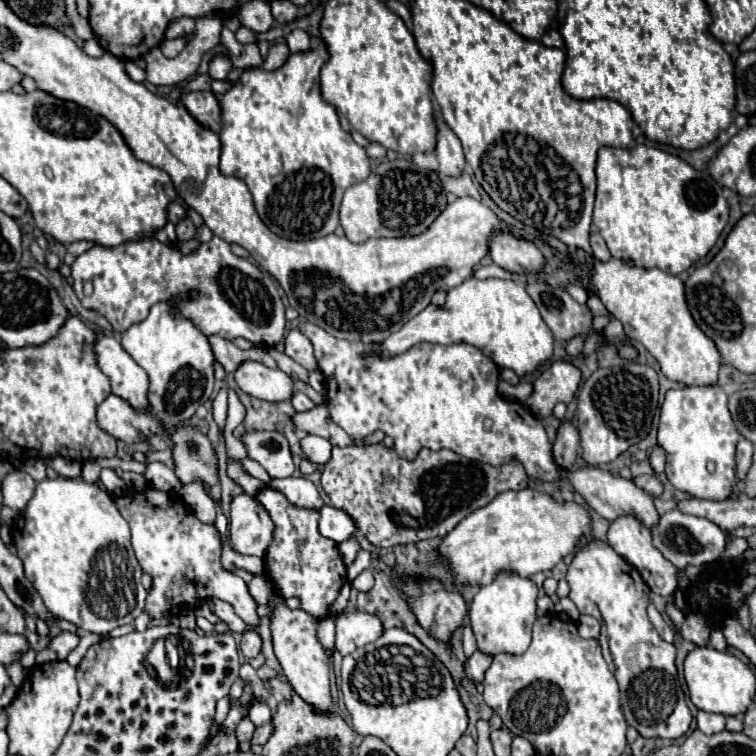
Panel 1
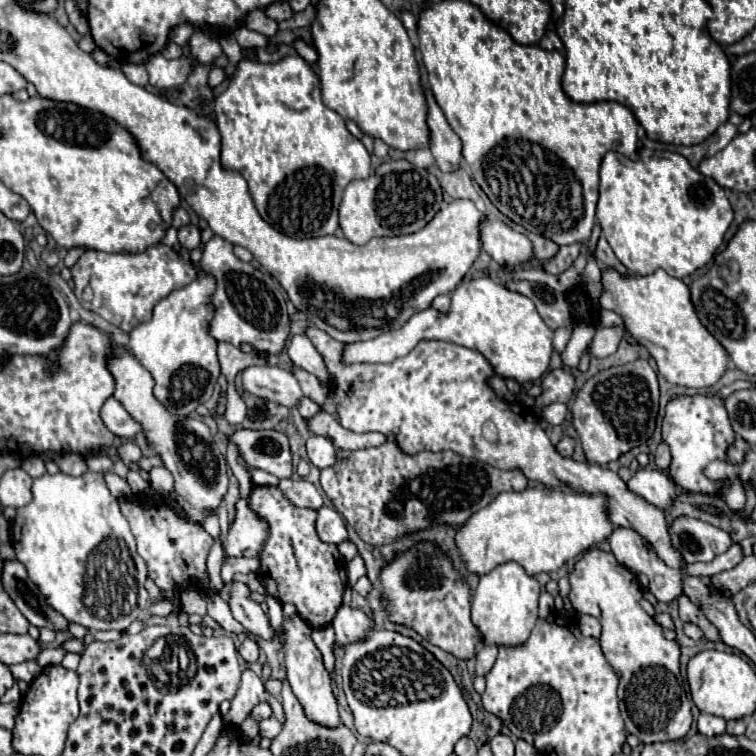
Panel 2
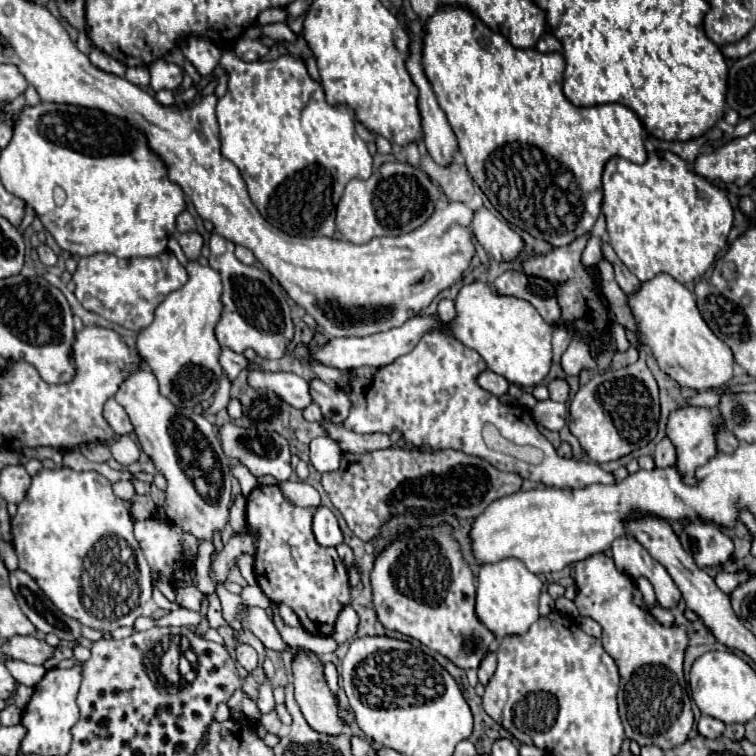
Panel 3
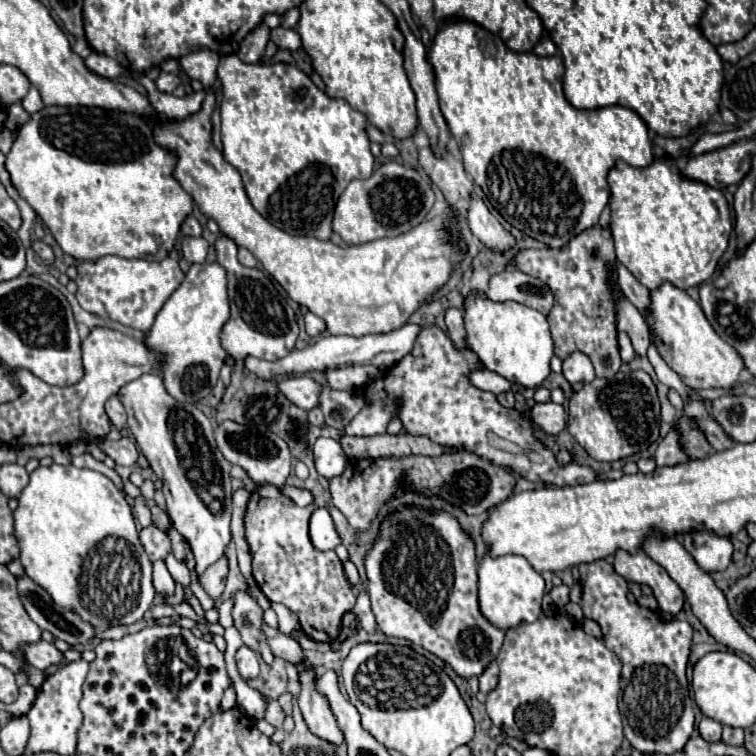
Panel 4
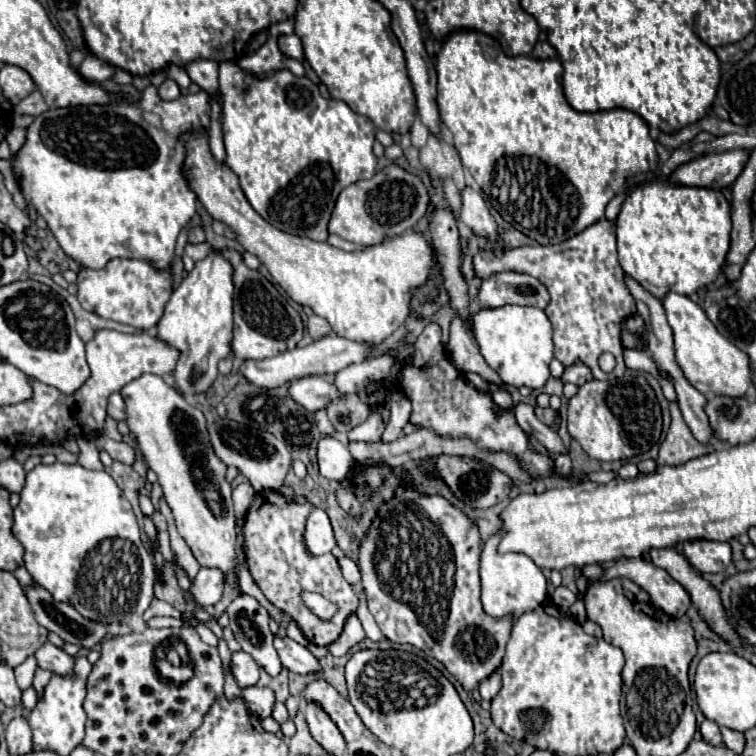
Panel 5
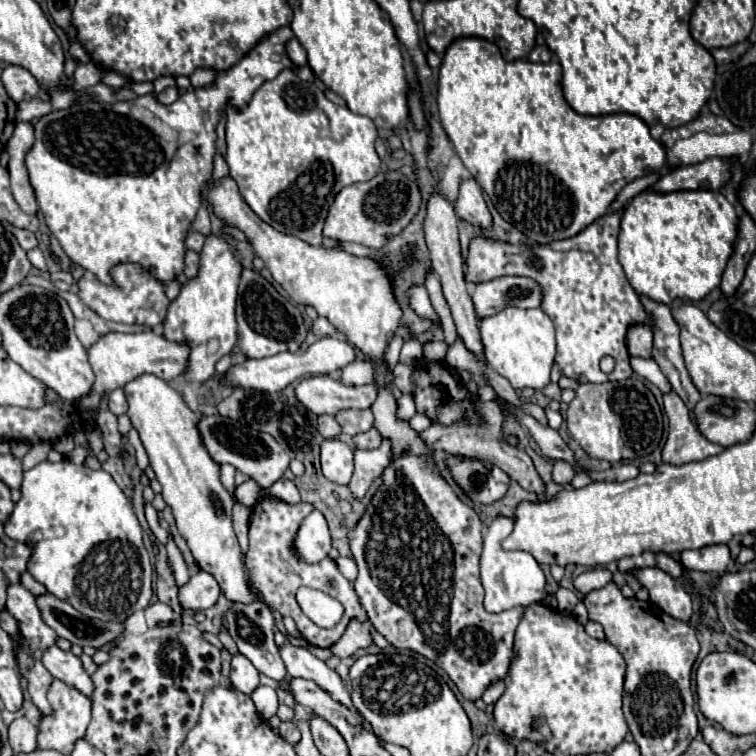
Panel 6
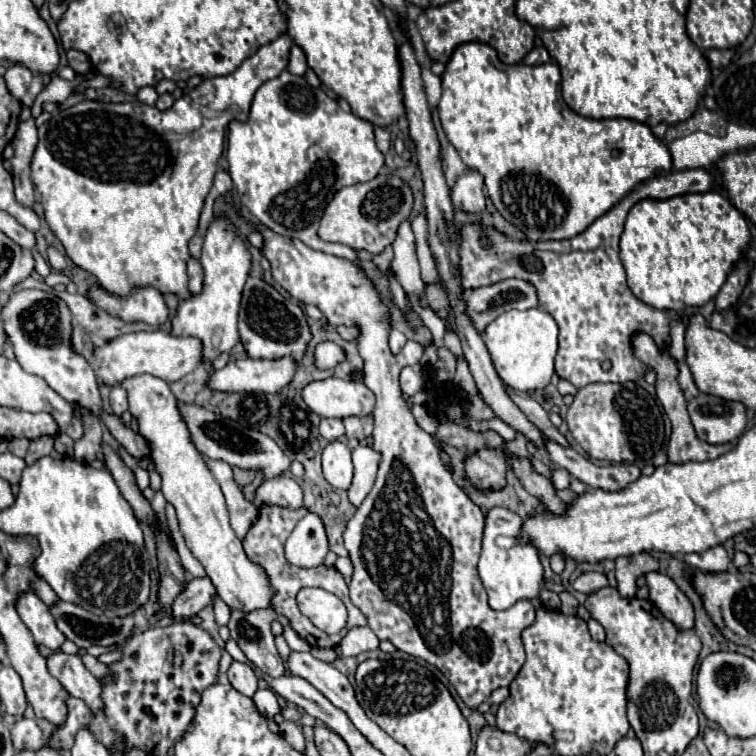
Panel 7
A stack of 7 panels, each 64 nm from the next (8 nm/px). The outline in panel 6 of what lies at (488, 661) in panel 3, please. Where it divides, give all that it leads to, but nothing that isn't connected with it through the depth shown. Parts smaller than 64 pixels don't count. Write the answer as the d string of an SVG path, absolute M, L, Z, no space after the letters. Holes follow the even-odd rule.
M496 682L496 684L488 686L488 690L484 692L482 700L484 700L486 704L494 704L502 694L504 694L504 682Z

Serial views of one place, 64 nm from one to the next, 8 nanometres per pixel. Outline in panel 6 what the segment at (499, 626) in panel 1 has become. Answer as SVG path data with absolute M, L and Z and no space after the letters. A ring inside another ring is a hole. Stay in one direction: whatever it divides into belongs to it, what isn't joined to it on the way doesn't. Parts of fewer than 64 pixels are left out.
M496 516L486 530L484 536L484 552L480 556L480 578L486 590L484 606L488 612L504 612L514 606L530 606L540 602L544 596L544 572L536 558L530 552L506 552L500 548L502 538L510 536L514 528L514 520L508 516Z

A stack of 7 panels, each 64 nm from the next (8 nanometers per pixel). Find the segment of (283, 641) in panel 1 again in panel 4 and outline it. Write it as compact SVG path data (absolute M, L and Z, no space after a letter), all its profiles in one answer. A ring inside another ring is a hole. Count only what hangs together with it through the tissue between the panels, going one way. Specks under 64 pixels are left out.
M304 670L300 674L300 682L302 682L302 692L300 692L298 704L310 732L320 736L322 740L328 740L330 744L342 744L344 734L340 732L336 718L332 716L328 700L316 692L314 674L310 670Z

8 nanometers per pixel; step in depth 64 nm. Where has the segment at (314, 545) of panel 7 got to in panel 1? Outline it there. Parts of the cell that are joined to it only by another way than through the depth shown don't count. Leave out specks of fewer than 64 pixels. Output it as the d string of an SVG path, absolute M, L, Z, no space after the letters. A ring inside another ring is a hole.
M322 506L320 508L318 528L320 528L320 534L324 538L330 538L330 540L334 540L338 544L348 540L352 536L352 532L356 530L350 516L344 514L342 510L334 508L334 506Z

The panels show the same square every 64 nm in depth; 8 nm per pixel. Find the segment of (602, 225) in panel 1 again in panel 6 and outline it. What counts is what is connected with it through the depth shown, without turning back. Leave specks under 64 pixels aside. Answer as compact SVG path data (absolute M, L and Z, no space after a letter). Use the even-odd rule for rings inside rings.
M640 192L626 204L618 238L618 258L630 286L636 290L638 296L648 296L650 300L656 300L658 304L666 306L670 306L676 298L688 302L704 300L714 288L718 288L724 264L728 264L728 256L732 256L732 240L736 240L736 216L738 212L734 204L730 204L720 192Z

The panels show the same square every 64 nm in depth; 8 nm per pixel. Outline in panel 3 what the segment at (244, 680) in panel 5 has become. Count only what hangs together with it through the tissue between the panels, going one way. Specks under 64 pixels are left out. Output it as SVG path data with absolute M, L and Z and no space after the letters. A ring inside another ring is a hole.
M238 644L238 648L234 650L234 658L236 658L236 662L238 662L242 668L246 668L248 672L252 672L252 670L258 666L258 654L256 654L256 650L254 650L252 646L248 646L248 644Z

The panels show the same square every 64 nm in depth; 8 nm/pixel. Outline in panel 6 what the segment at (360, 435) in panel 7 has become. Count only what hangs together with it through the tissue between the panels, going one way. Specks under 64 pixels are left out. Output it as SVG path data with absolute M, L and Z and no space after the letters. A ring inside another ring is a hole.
M342 410L334 418L342 426L342 432L348 436L368 432L368 428L372 428L372 422L374 422L370 410Z

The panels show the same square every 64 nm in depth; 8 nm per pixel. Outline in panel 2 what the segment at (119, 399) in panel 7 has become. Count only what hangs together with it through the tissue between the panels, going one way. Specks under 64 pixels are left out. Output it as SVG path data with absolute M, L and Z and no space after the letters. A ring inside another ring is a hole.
M106 400L104 406L102 406L102 422L106 424L106 428L116 434L118 438L134 438L142 428L140 424L136 424L130 414L124 410L124 406L118 402L118 400Z

